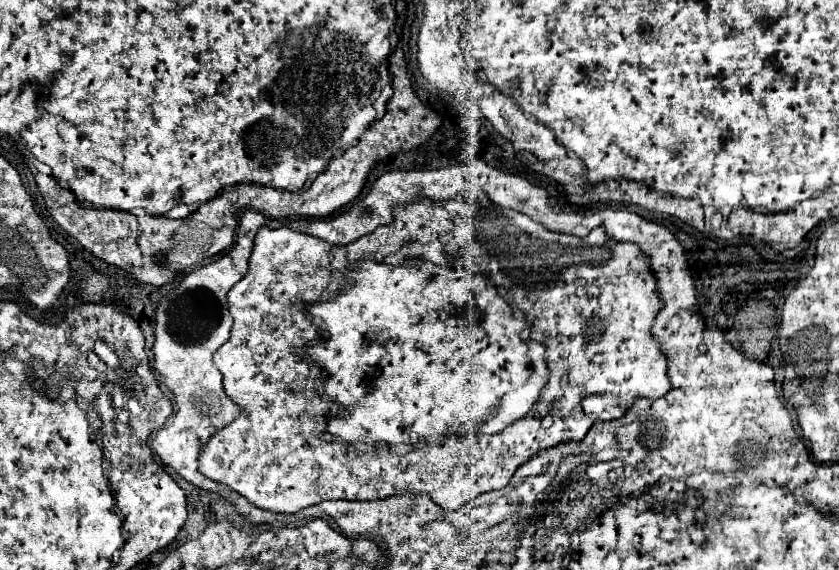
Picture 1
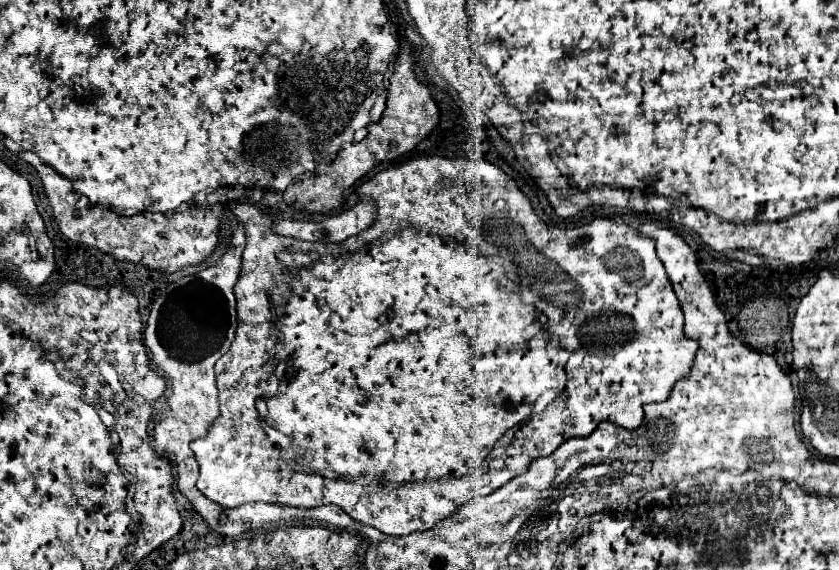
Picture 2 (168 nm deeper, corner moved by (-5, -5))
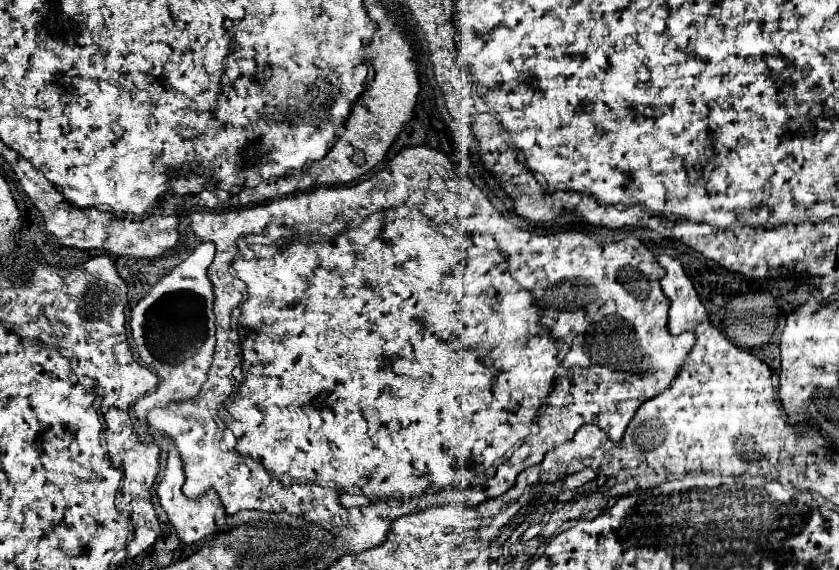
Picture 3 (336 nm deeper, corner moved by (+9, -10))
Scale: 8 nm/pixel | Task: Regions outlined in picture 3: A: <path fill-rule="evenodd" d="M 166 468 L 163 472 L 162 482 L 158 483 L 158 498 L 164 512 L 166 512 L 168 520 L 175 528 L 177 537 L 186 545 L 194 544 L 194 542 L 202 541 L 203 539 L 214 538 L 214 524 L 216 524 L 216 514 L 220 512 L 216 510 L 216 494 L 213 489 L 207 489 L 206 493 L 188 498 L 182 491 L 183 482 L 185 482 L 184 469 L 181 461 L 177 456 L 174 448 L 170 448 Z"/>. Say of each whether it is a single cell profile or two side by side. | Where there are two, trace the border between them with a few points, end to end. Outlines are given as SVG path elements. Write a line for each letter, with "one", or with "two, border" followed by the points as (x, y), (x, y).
A: one

